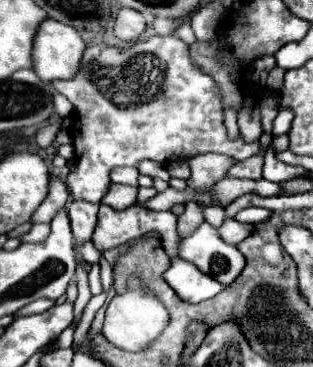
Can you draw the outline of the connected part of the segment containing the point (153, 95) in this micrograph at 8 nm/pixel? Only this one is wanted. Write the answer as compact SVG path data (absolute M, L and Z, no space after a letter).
M153 36L149 40L135 42L129 48L111 48L105 44L89 46L81 60L81 70L73 80L55 80L53 88L63 94L75 106L75 172L67 176L69 192L75 200L87 200L99 204L101 194L109 186L109 172L115 166L139 166L143 160L155 160L169 164L173 160L185 160L191 156L217 152L235 160L247 160L261 152L261 142L245 142L241 136L229 138L223 124L223 98L215 80L199 70L191 56L189 46L175 36Z

